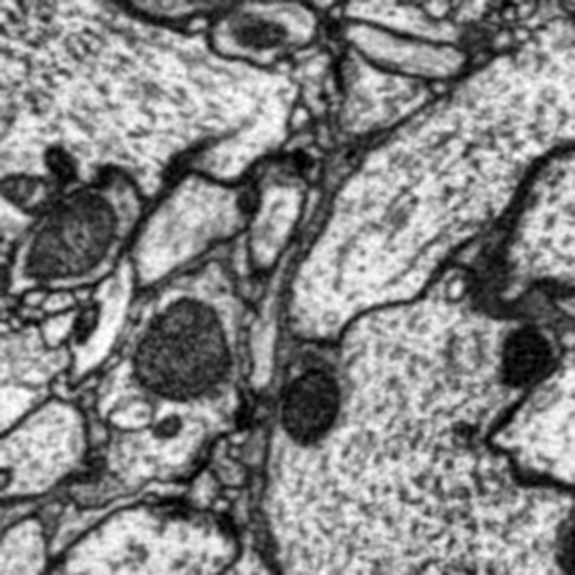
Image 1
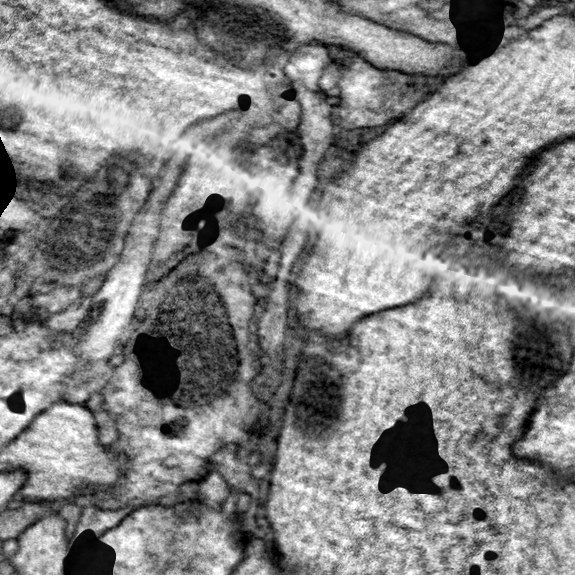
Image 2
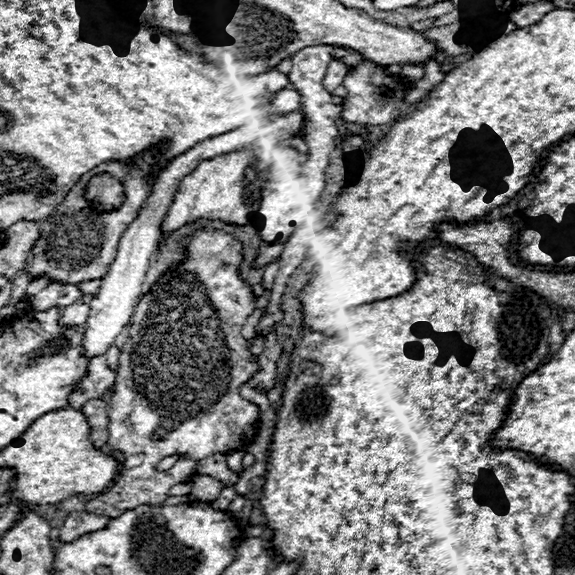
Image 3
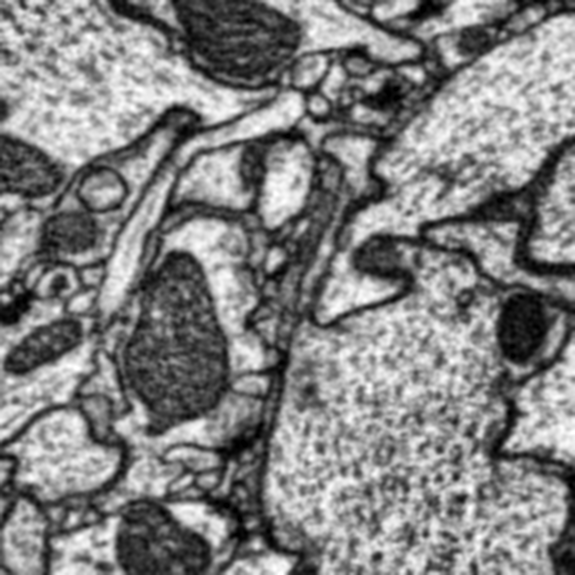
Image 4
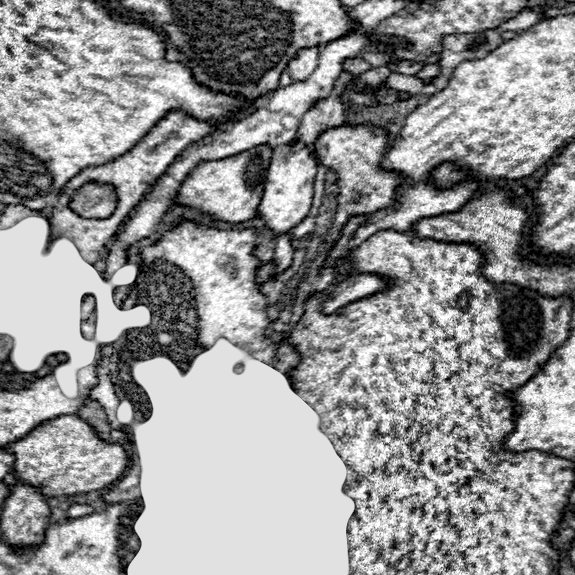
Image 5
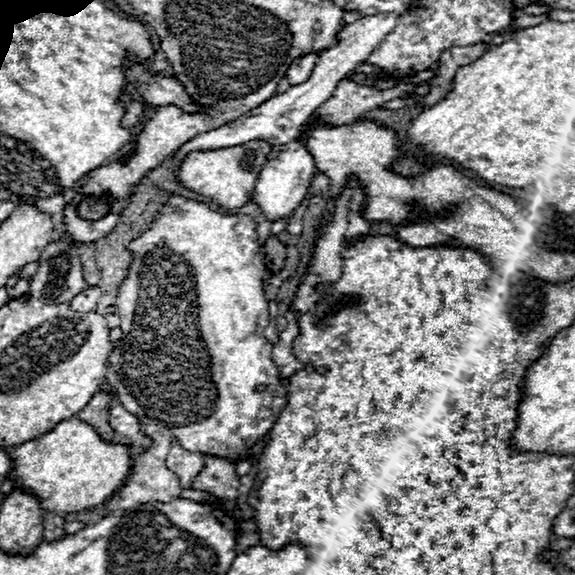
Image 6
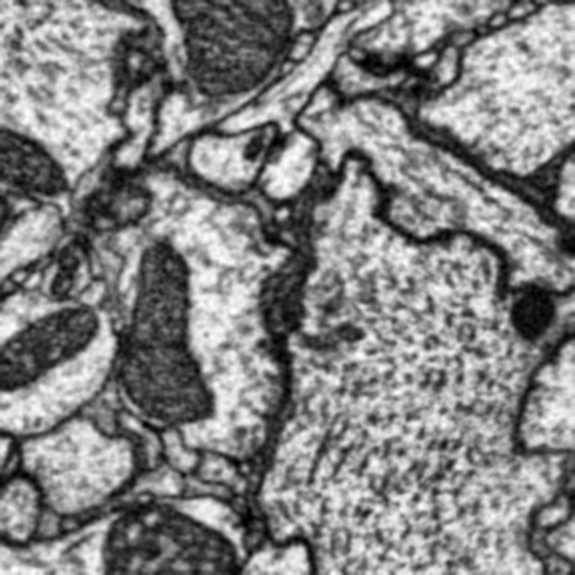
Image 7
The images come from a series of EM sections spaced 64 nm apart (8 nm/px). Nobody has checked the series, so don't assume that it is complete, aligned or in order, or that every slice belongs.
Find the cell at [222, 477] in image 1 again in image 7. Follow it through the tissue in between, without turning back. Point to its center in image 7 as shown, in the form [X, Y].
[184, 459]

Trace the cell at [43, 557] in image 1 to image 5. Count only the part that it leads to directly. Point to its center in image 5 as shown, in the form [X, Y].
[25, 515]

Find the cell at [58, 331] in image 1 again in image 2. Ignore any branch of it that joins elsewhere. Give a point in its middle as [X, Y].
[72, 317]

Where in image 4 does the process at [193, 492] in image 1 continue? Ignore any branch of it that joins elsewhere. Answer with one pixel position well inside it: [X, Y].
[208, 481]

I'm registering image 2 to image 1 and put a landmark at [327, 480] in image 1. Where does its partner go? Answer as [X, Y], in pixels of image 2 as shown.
[331, 490]

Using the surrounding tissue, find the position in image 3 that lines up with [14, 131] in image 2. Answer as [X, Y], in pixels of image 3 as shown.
[8, 133]

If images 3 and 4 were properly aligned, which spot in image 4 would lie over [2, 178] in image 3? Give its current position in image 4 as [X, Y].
[0, 173]

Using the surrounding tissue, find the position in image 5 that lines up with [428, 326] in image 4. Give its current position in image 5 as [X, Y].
[433, 319]

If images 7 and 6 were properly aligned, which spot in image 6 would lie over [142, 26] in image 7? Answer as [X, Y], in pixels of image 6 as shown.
[137, 29]

